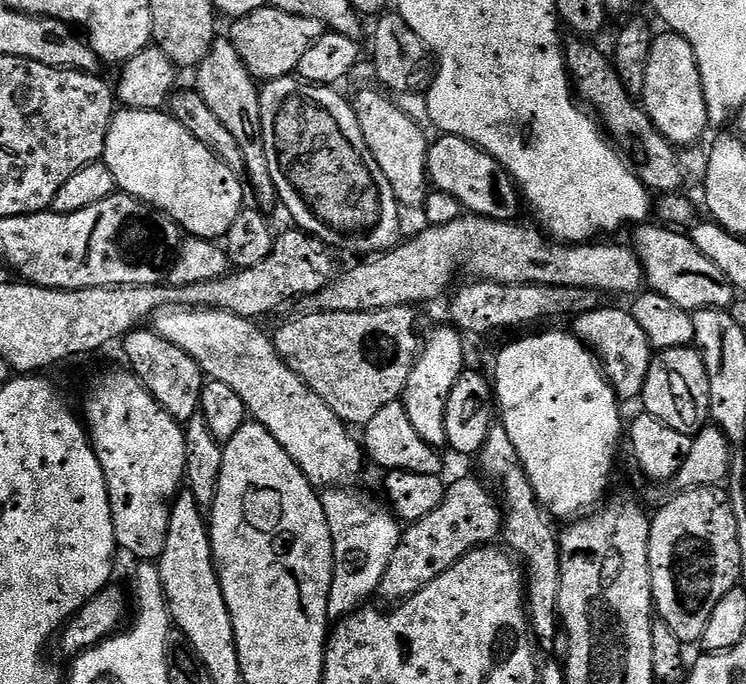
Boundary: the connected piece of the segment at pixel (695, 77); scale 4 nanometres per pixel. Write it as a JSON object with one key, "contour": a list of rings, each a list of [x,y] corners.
{"contour":[[[671,30],[657,33],[652,40],[650,54],[647,55],[646,78],[640,93],[642,107],[654,122],[655,128],[674,146],[689,148],[697,145],[700,138],[709,131],[709,114],[706,106],[705,91],[702,90],[701,71],[698,70],[697,55],[686,38]]]}

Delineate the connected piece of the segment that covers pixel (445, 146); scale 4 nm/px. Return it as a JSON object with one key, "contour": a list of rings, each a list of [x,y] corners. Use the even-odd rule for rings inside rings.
{"contour":[[[437,135],[428,146],[428,178],[431,187],[438,192],[446,192],[459,202],[461,209],[473,216],[485,216],[487,220],[515,221],[522,208],[522,193],[509,172],[503,168],[489,152],[483,152],[476,144],[457,136]]]}

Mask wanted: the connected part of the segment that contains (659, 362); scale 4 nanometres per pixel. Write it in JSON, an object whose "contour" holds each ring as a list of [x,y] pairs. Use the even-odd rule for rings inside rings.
{"contour":[[[695,347],[665,348],[653,355],[650,374],[646,374],[642,408],[654,418],[666,422],[666,426],[674,426],[674,430],[690,437],[695,437],[709,423],[710,382],[706,378],[704,359]]]}

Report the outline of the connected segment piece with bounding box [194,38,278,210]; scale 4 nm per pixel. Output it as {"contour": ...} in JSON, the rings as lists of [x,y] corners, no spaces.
{"contour":[[[217,38],[212,44],[210,54],[202,58],[202,62],[194,70],[196,76],[195,91],[218,114],[218,122],[234,134],[234,142],[238,142],[238,150],[242,150],[244,168],[252,175],[256,185],[251,185],[250,192],[256,195],[255,203],[261,209],[277,207],[276,187],[270,178],[270,161],[266,158],[266,138],[262,138],[262,106],[260,105],[260,88],[255,76],[246,70],[246,62],[242,62],[242,54],[232,45],[231,39]]]}

